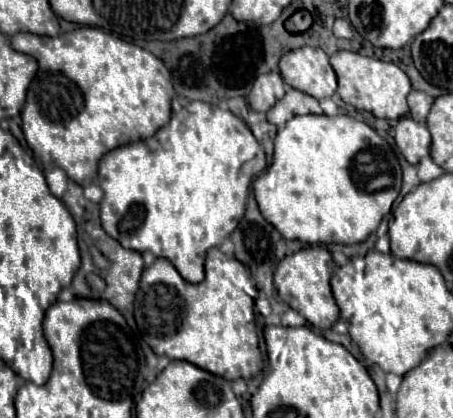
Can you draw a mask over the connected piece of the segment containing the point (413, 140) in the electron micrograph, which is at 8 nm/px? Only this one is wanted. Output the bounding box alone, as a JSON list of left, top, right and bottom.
[394,117,430,165]

